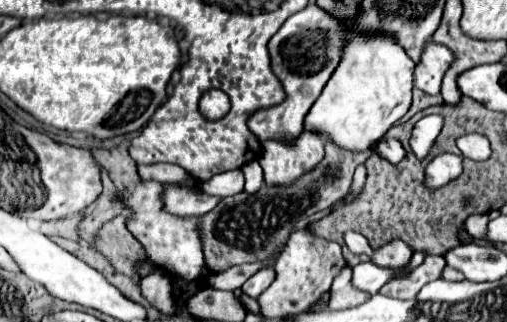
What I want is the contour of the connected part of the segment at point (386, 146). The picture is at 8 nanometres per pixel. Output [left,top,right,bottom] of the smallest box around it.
[377,139,405,163]

